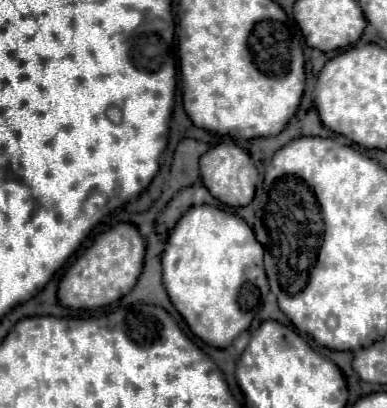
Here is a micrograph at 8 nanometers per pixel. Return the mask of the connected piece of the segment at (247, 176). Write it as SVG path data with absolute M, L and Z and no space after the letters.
M221 142L201 156L201 178L217 200L221 200L227 206L239 208L239 206L247 206L253 200L259 174L251 156L243 148L239 148L233 142Z

